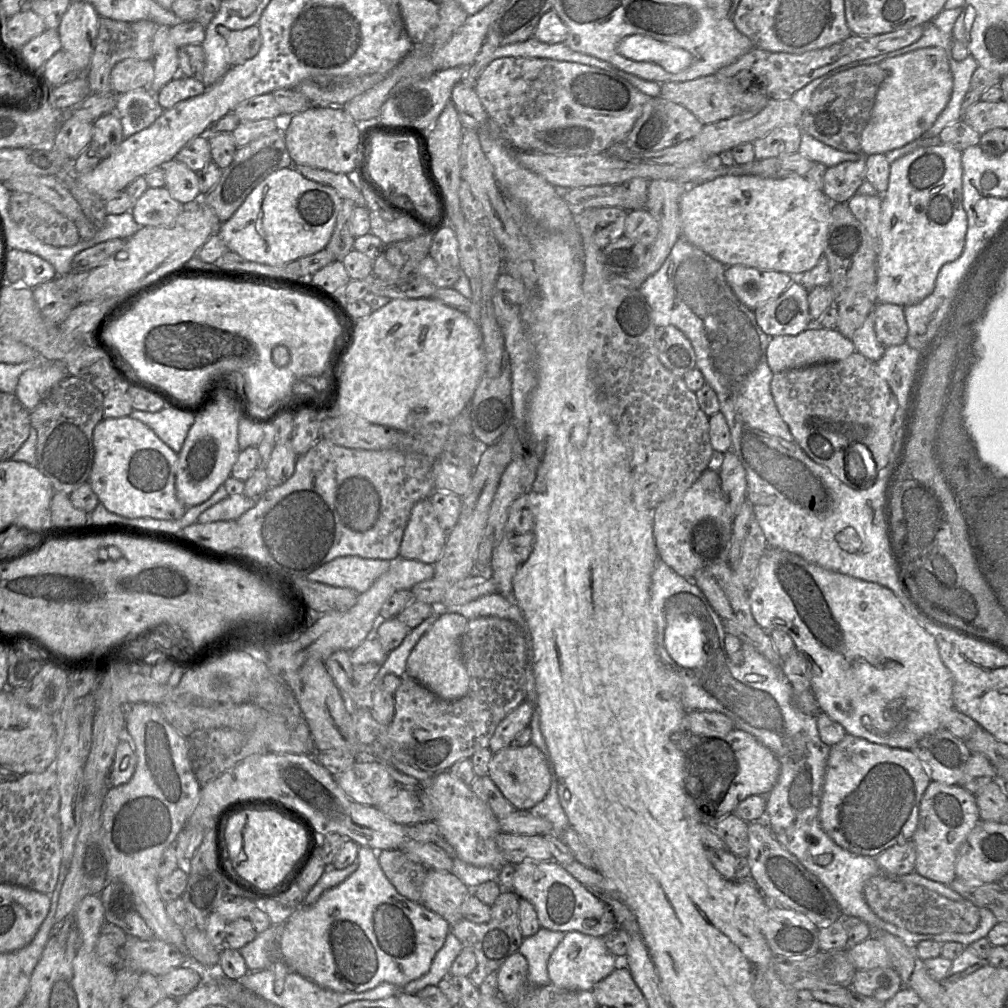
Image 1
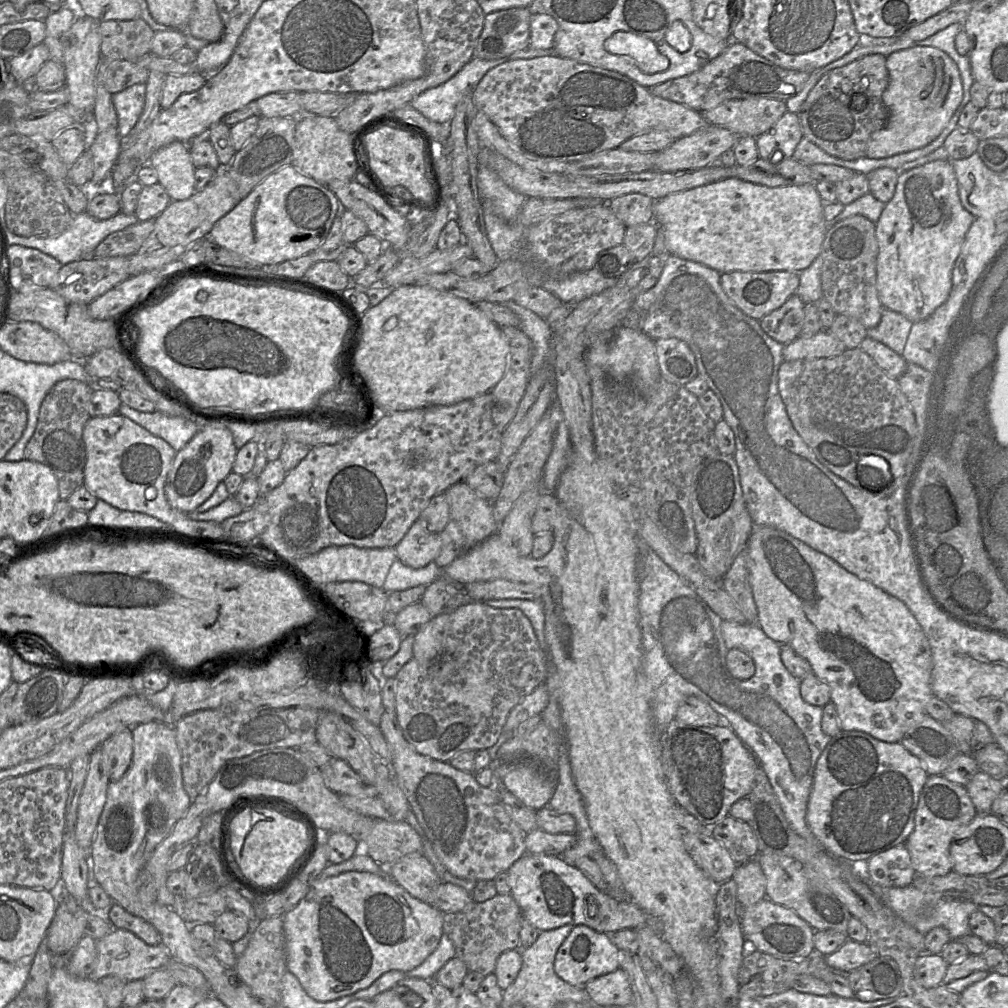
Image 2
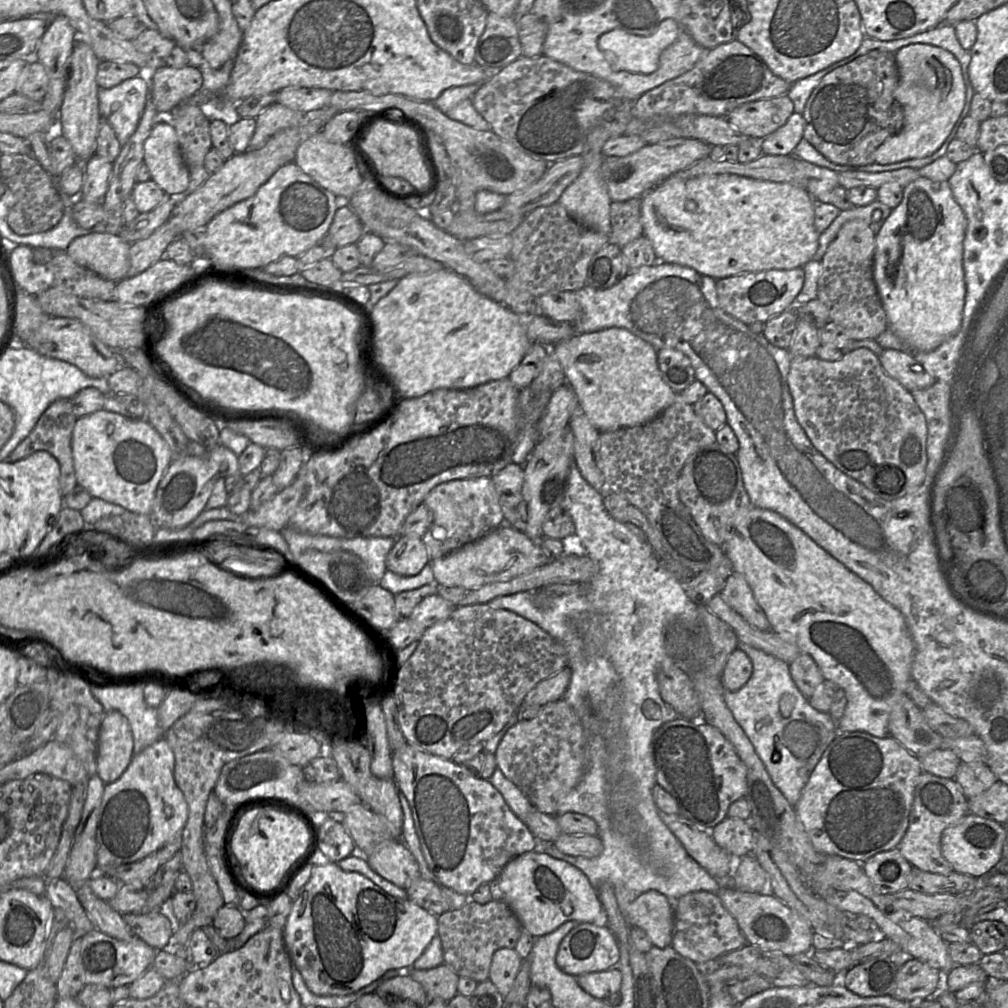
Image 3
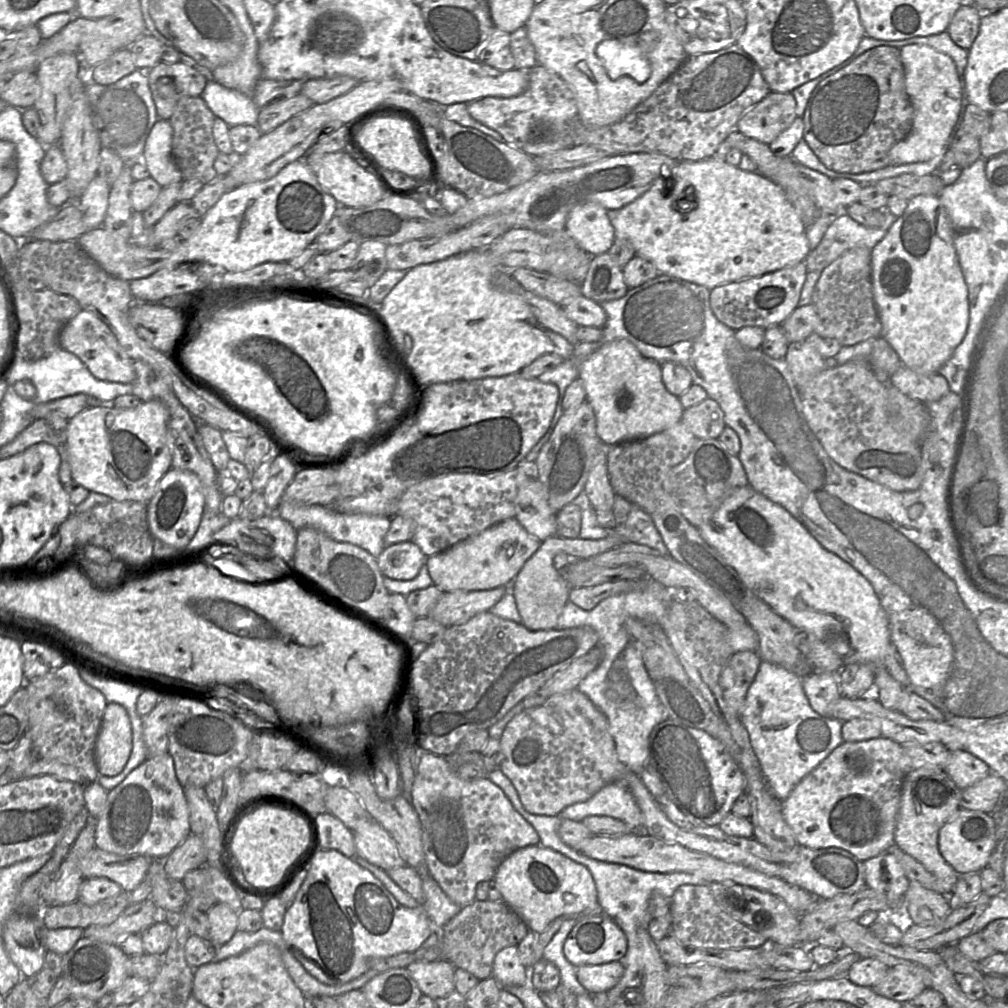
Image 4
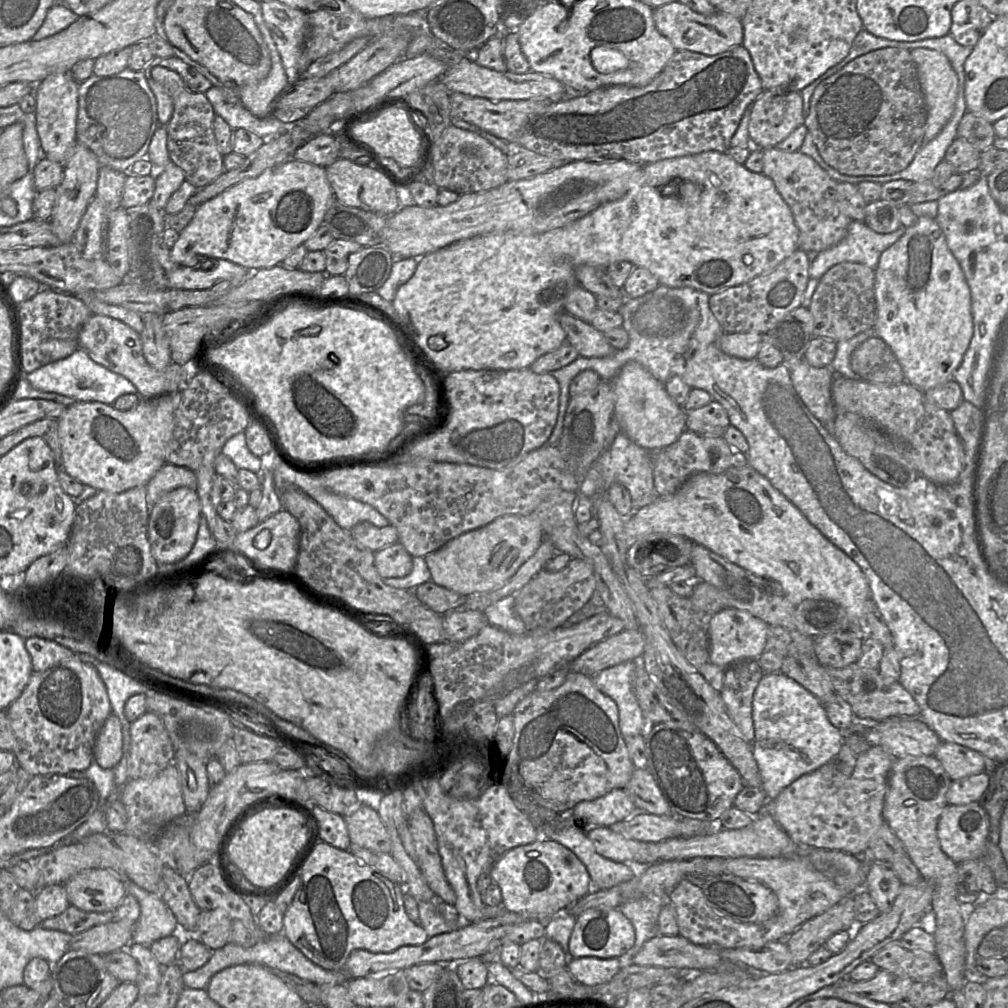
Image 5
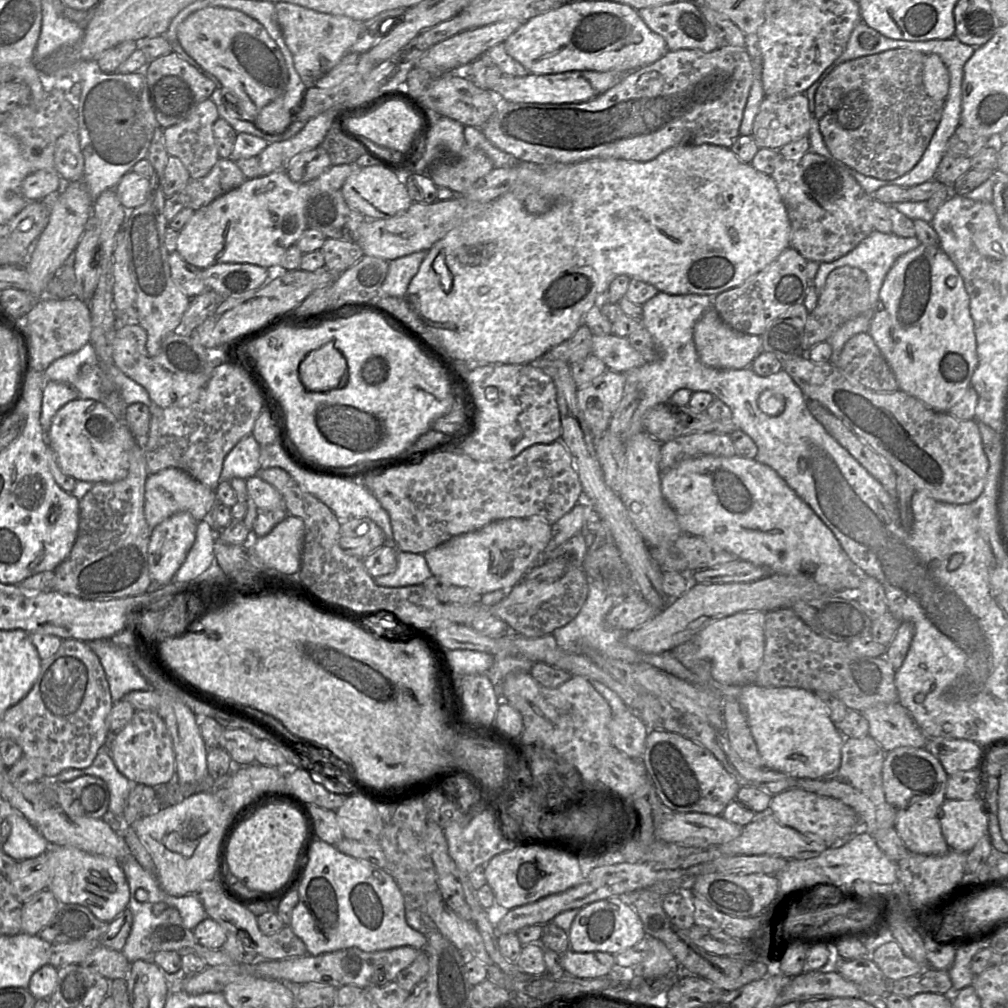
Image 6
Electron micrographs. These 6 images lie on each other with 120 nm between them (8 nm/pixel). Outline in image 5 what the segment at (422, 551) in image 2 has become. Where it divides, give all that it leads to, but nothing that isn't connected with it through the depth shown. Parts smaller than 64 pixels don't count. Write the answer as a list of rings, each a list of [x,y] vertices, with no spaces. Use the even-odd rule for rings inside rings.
[[[399,542],[390,544],[374,553],[374,565],[383,578],[402,578],[412,570],[412,556]]]

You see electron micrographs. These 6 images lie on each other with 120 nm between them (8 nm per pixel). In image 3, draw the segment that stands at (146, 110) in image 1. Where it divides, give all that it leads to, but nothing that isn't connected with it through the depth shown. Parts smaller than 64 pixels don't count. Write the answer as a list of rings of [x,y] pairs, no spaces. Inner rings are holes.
[[[140,69],[140,74],[127,79],[110,89],[99,89],[98,102],[101,118],[113,128],[117,139],[124,145],[135,132],[150,96],[149,73]]]

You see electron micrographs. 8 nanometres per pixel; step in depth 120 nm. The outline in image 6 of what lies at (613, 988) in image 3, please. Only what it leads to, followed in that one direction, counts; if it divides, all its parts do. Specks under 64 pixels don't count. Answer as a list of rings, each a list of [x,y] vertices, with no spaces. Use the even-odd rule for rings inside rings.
[[[569,949],[559,955],[562,956],[564,971],[578,978],[608,977],[616,971],[615,957],[610,953],[578,953]]]

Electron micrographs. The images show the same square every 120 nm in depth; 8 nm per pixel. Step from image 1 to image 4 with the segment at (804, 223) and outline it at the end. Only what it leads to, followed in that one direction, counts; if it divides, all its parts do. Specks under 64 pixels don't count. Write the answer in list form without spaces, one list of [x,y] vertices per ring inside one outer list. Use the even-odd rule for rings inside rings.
[[[714,157],[699,161],[679,161],[676,165],[671,167],[668,172],[664,172],[663,175],[656,178],[650,188],[641,196],[626,206],[620,209],[608,210],[607,213],[614,228],[614,237],[630,241],[635,249],[636,255],[642,256],[652,262],[659,273],[675,276],[705,286],[710,291],[720,285],[761,276],[802,261],[805,262],[806,256],[811,251],[806,234],[806,226],[780,186],[759,172],[744,171],[738,166],[730,165],[726,161],[718,160]]]

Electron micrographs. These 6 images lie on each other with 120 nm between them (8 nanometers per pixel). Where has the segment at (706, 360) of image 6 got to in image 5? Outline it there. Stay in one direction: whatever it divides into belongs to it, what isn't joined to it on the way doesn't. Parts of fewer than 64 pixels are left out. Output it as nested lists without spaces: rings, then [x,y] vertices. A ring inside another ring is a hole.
[[[724,332],[718,339],[718,346],[729,356],[749,360],[757,357],[762,342],[763,334],[758,332]]]

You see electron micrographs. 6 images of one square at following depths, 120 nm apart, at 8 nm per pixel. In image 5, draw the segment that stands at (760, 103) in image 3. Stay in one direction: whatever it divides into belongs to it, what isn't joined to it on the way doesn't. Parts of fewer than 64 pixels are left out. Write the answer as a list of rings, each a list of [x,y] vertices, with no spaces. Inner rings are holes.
[[[764,90],[751,105],[750,146],[759,149],[776,147],[804,121],[803,99],[799,91]]]

